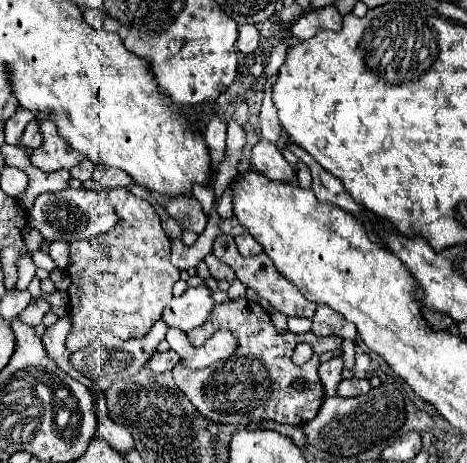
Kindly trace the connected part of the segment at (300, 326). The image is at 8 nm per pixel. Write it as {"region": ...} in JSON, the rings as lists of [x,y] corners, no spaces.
{"region":[[[287,318],[287,324],[291,332],[309,332],[311,330],[309,318]]]}

